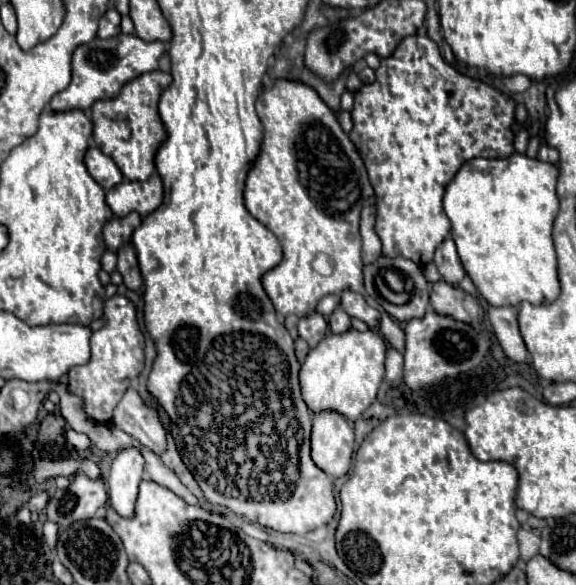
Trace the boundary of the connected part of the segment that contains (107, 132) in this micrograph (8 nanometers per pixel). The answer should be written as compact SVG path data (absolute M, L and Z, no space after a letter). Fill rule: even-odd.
M164 71L144 73L128 81L116 97L98 99L92 105L94 143L104 155L108 155L116 163L122 175L130 181L146 181L154 171L154 155L160 143L166 139L164 125L158 117L158 99L160 93L170 85L170 81L170 73Z

